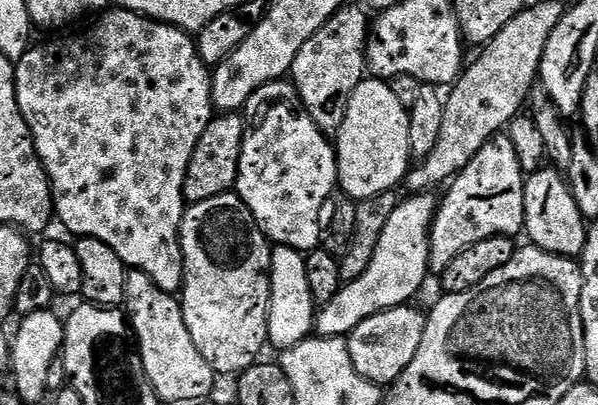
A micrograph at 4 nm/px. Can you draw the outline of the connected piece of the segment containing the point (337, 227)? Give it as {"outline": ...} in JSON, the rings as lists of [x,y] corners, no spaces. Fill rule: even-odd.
{"outline":[[[385,190],[359,202],[347,198],[341,192],[333,195],[332,209],[324,222],[321,249],[326,250],[333,258],[340,259],[340,280],[344,284],[364,276],[364,268],[368,268],[368,264],[372,262],[376,244],[380,244],[380,235],[384,232],[388,219],[392,217],[392,212],[396,212],[398,207],[400,198],[396,195],[394,190]]]}

